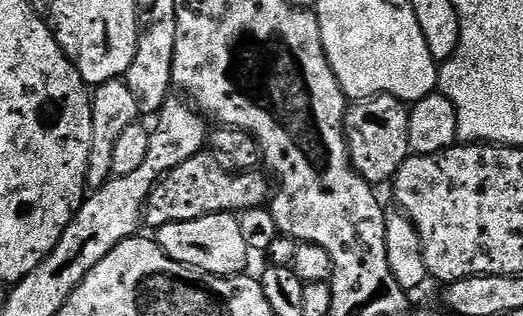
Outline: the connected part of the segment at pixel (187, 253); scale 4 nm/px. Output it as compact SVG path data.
M218 212L189 222L173 222L157 229L157 243L163 253L179 264L196 268L208 276L237 276L248 271L249 253L241 234L238 215Z

